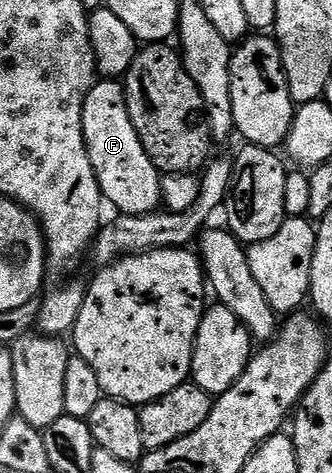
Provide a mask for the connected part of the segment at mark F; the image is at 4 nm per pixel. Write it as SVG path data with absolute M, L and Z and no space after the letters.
M99 79L91 86L83 108L83 138L87 144L87 154L93 163L97 183L104 198L119 208L120 214L128 217L144 217L146 213L156 212L160 208L163 192L161 191L161 173L156 169L149 155L144 151L137 127L133 127L127 110L127 91L118 80Z

